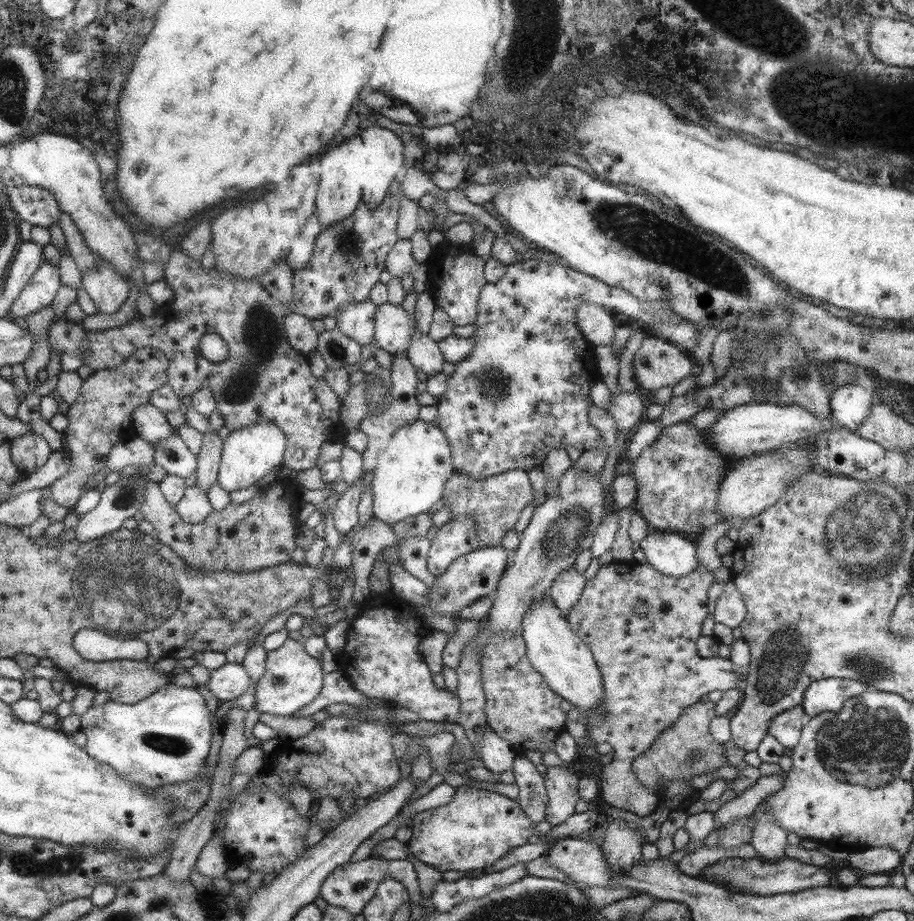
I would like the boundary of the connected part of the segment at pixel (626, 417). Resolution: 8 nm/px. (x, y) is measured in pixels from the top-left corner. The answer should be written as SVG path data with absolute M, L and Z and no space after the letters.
M618 390L613 394L611 406L606 411L615 418L618 424L618 432L630 431L646 419L647 404L635 393L625 393Z

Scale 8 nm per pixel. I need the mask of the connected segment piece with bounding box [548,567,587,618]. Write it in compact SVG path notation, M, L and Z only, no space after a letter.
M574 567L566 568L560 572L560 576L556 576L555 583L548 590L548 596L562 612L562 616L567 618L574 606L578 604L586 586L587 580L584 574L580 574Z

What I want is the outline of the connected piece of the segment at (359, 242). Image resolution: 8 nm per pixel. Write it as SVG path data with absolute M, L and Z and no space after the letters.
M388 193L384 200L372 208L360 201L358 208L348 218L338 220L322 229L305 267L294 272L294 292L289 310L320 320L335 316L348 304L365 301L372 287L386 270L386 256L399 239L397 220L399 199Z

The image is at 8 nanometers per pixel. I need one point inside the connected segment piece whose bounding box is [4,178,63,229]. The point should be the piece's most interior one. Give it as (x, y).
(38, 206)

